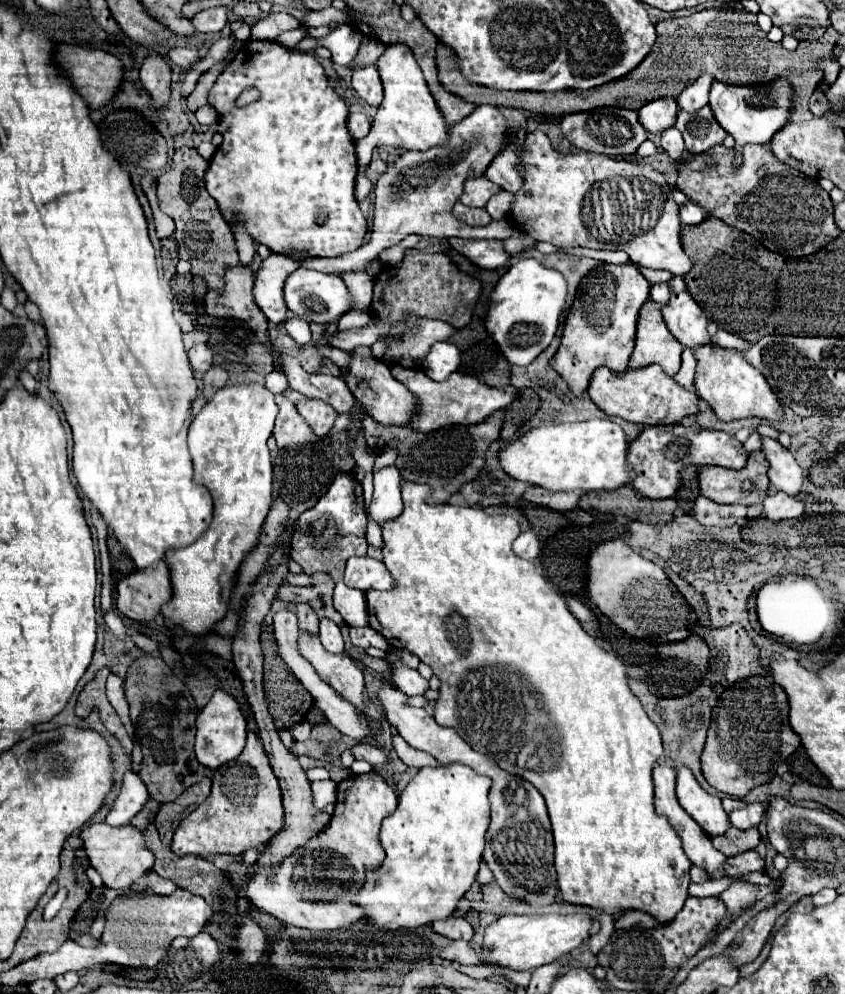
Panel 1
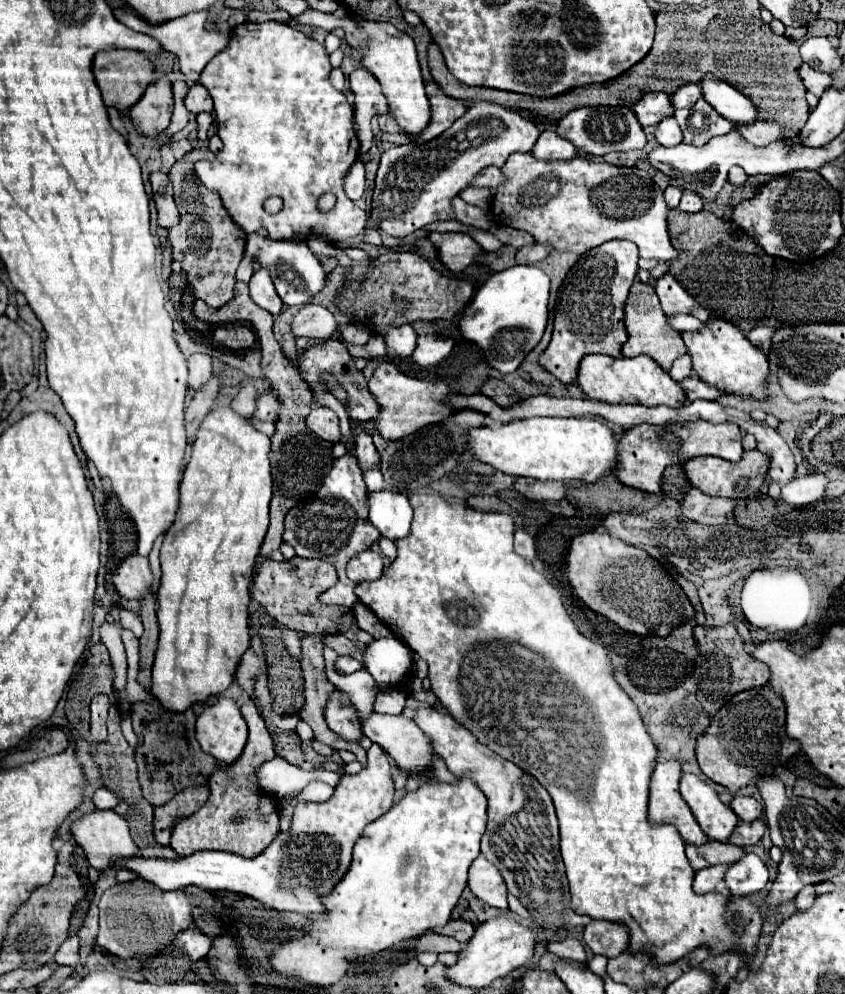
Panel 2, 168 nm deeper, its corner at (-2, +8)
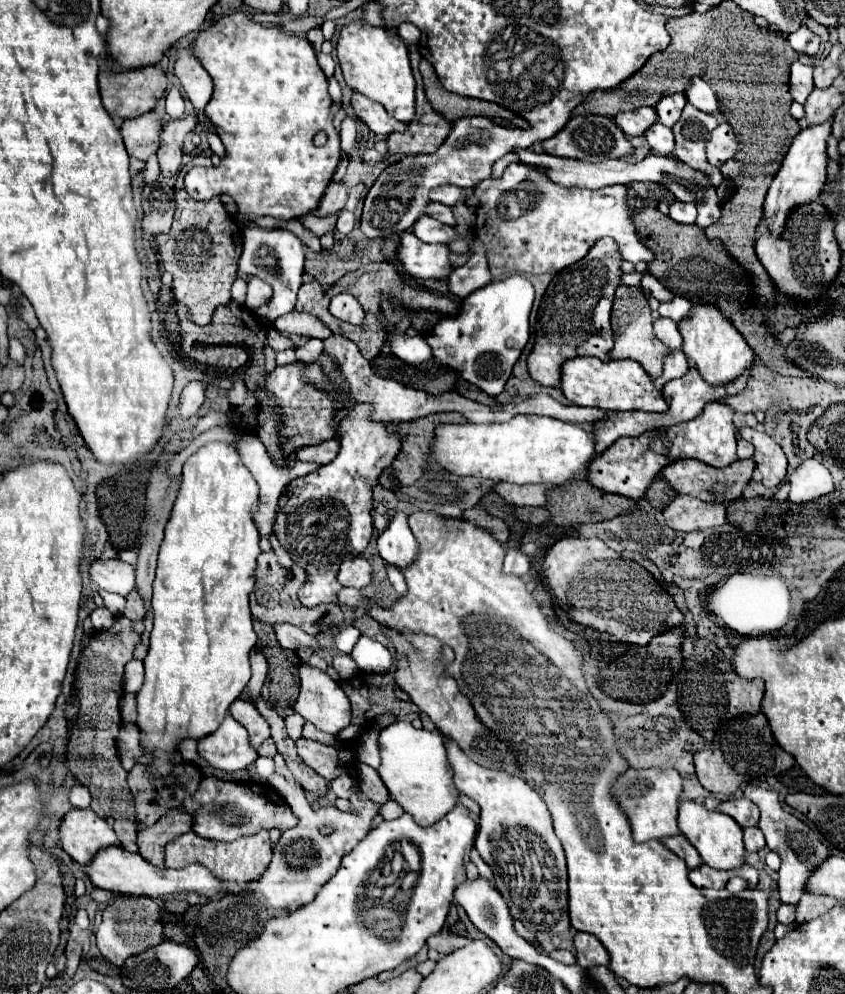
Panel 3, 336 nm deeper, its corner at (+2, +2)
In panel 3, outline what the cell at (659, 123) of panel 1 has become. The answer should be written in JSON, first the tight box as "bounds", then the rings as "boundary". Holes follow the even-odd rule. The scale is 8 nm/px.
{"bounds":[614,109,656,137],"boundary":[[[634,109],[634,113],[618,113],[614,117],[614,123],[630,137],[644,135],[644,131],[656,121],[656,109]]]}

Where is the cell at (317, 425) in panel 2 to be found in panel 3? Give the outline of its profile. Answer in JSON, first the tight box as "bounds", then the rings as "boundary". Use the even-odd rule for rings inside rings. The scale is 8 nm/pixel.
{"bounds":[296,439,340,465],"boundary":[[[336,439],[330,441],[322,441],[320,445],[310,445],[310,447],[302,447],[296,451],[296,459],[300,461],[308,461],[308,463],[318,463],[318,465],[326,465],[330,463],[336,453],[338,453],[340,445]]]}

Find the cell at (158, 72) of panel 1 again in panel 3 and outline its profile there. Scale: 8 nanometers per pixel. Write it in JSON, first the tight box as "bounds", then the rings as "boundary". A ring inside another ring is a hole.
{"bounds":[120,113,162,161],"boundary":[[[146,113],[138,119],[126,119],[120,131],[128,155],[140,161],[148,161],[158,151],[160,129],[162,129],[162,121],[158,119],[156,113]]]}

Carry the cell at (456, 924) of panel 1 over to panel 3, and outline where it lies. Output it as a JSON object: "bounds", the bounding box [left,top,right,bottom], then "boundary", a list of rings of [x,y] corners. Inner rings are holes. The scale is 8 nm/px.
{"bounds":[428,933,470,955],"boundary":[[[438,933],[438,935],[432,935],[428,939],[428,947],[430,949],[436,949],[440,955],[448,955],[452,951],[456,951],[458,947],[464,947],[468,945],[470,939],[466,937],[460,937],[460,935],[454,935],[454,933]]]}

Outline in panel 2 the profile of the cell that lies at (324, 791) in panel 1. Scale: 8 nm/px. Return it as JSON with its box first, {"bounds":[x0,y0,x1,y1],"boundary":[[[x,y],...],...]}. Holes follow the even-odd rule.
{"bounds":[258,757,341,797],"boundary":[[[274,757],[272,761],[266,761],[258,769],[258,779],[264,793],[272,797],[286,797],[288,793],[300,793],[308,783],[314,780],[322,780],[335,788],[341,775],[328,770],[304,771],[296,765],[290,765],[282,757]]]}

